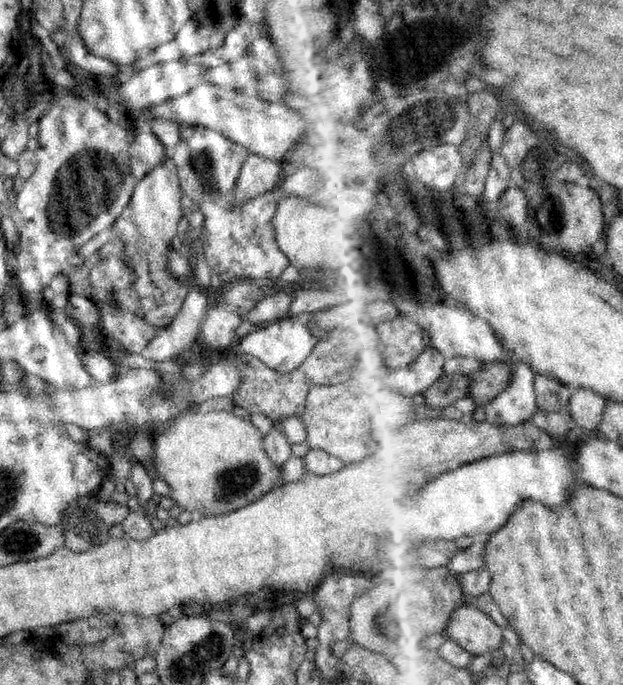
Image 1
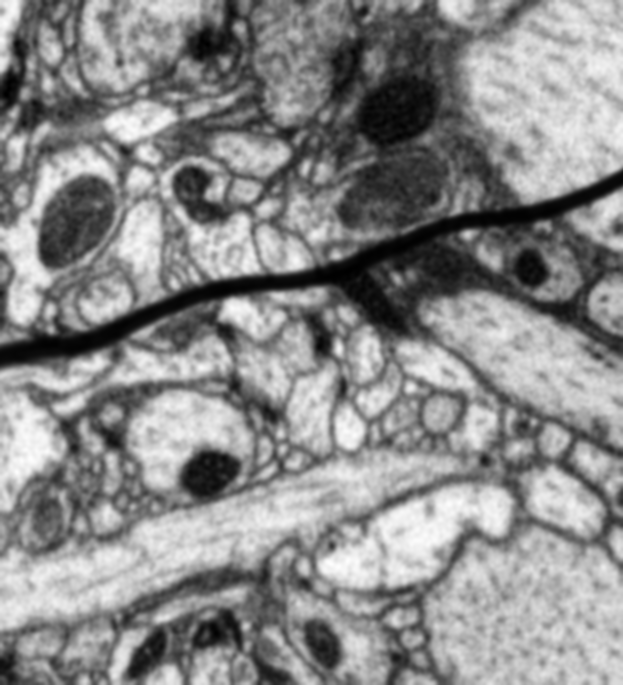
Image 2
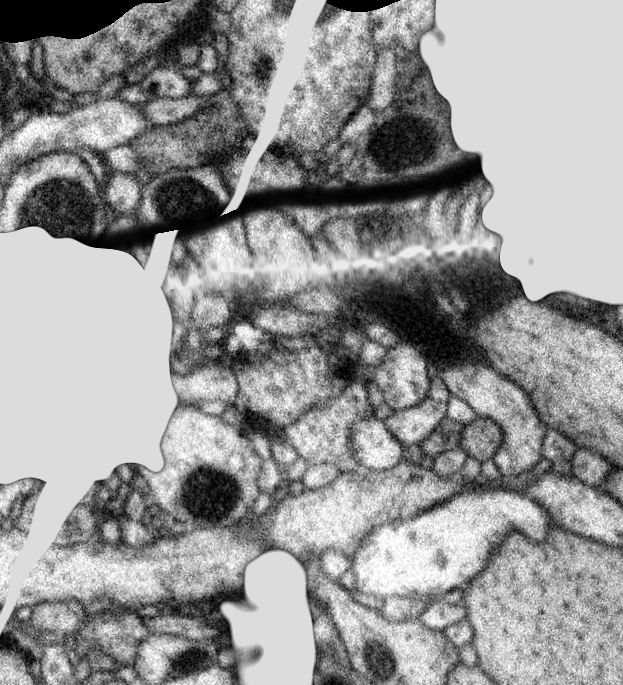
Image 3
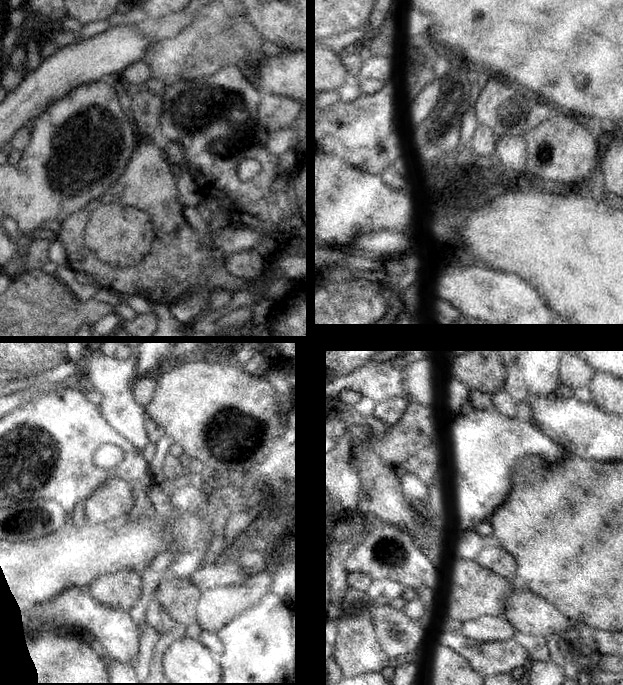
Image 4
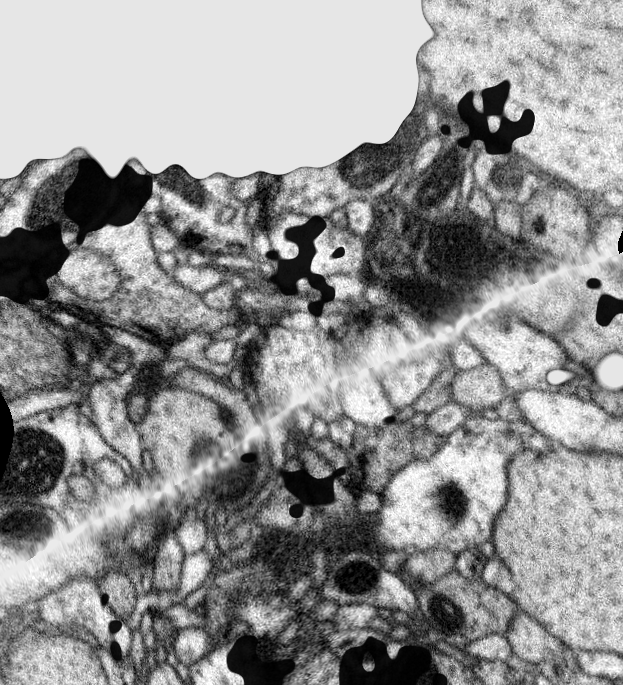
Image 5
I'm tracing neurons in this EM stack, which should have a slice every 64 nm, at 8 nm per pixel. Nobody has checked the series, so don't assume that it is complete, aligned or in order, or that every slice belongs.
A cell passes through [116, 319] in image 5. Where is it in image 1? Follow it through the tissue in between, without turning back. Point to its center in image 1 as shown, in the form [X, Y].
[148, 221]

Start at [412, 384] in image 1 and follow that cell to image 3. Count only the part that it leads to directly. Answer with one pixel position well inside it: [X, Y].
[410, 427]

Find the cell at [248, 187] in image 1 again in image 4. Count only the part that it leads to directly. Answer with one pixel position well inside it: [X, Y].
[277, 112]

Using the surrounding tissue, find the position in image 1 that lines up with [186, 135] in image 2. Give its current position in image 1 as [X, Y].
[196, 104]

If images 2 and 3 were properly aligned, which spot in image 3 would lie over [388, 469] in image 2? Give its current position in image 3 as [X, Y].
[433, 484]

